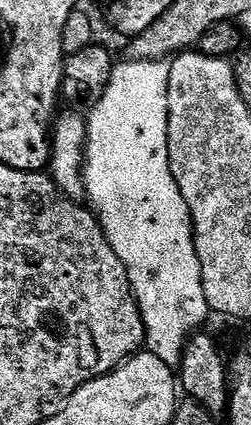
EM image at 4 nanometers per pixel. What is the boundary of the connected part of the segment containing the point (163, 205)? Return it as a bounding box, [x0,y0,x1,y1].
[83,59,209,369]

